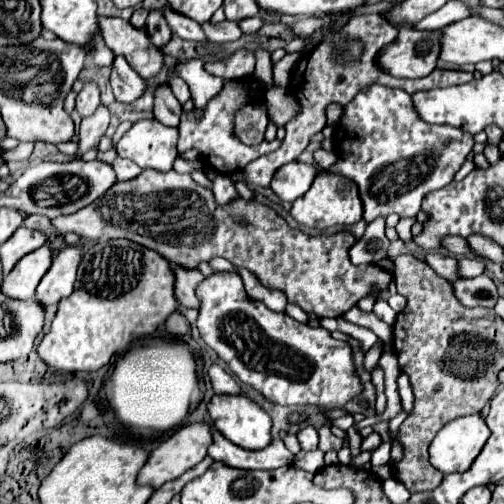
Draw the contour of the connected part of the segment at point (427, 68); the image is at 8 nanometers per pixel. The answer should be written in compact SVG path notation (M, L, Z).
M405 28L381 50L379 66L397 78L425 78L435 68L439 46L437 32Z

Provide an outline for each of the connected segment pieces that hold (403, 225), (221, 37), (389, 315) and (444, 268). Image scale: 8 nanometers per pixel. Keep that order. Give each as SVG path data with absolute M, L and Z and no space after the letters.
M401 218L399 224L397 224L397 234L405 244L409 244L413 240L413 234L411 234L413 222L415 222L415 218Z
M223 20L219 24L213 24L213 22L203 22L201 24L205 36L209 42L231 42L231 40L237 40L241 36L241 28L237 22L229 22L229 20Z
M377 299L373 307L373 312L388 325L394 325L397 313L389 306L386 300Z
M437 252L437 254L427 254L425 256L425 262L439 274L443 276L445 280L449 282L457 282L461 276L459 276L459 260L445 252Z

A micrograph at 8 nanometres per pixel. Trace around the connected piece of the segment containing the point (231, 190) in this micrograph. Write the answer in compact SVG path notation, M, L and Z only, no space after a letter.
M221 176L213 180L213 194L215 194L215 200L219 206L225 206L229 204L231 200L237 198L237 190L235 190L235 182L231 176Z

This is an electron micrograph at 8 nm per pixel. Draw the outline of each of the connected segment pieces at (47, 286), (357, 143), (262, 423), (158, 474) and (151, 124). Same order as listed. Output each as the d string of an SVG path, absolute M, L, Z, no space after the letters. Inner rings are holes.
M69 246L61 250L55 258L43 280L35 290L35 300L41 304L43 310L59 304L61 298L71 296L75 284L75 272L81 260L81 248Z
M367 86L363 88L345 108L343 116L339 120L339 126L335 130L335 148L337 148L337 162L321 172L341 174L349 180L353 180L359 186L359 196L363 202L363 220L371 224L375 218L389 214L399 216L417 216L421 210L421 200L425 194L447 186L457 170L466 161L467 155L472 151L474 140L468 132L461 132L461 128L453 126L439 126L423 122L417 116L417 110L413 106L411 95L399 88L387 88L387 86Z
M215 394L207 404L215 428L233 444L257 450L271 440L271 418L253 400L243 394Z
M187 424L187 426L181 426L169 440L165 440L163 444L159 444L149 454L147 464L139 470L137 484L151 486L153 490L157 490L165 482L171 482L171 480L179 478L183 472L187 472L189 468L193 468L195 464L199 464L205 458L207 448L209 448L211 442L213 442L213 438L211 438L211 426L209 424Z
M139 120L135 122L119 140L117 154L121 158L133 160L141 168L153 168L159 172L169 172L173 168L177 152L179 130L161 124L159 120Z

